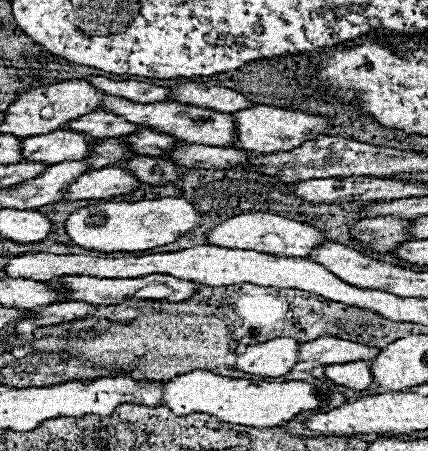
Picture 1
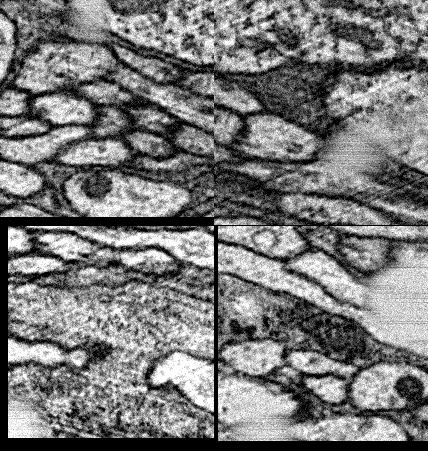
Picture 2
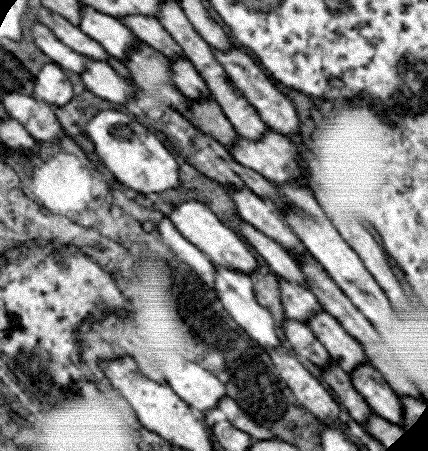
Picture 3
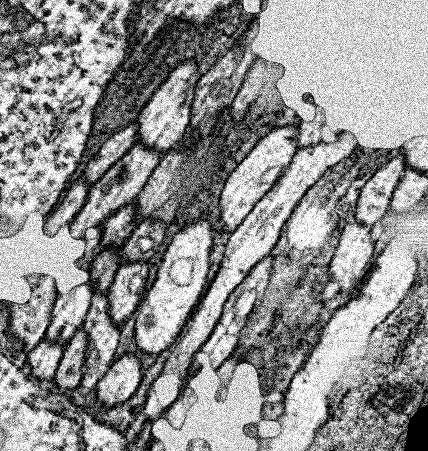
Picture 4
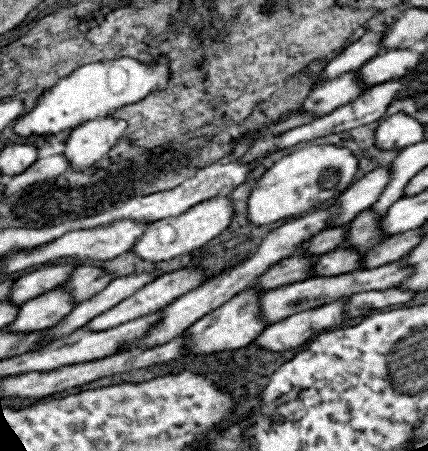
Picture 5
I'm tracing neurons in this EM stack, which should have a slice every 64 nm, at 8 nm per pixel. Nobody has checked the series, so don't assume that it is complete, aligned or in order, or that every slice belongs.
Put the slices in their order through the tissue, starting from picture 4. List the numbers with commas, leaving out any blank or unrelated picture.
4, 1, 2, 5, 3

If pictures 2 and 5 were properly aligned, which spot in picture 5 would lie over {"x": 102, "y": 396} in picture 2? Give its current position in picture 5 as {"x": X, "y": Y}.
{"x": 197, "y": 7}

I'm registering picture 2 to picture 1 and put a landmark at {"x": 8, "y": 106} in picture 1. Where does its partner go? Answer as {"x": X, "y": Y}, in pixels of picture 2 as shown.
{"x": 34, "y": 60}

